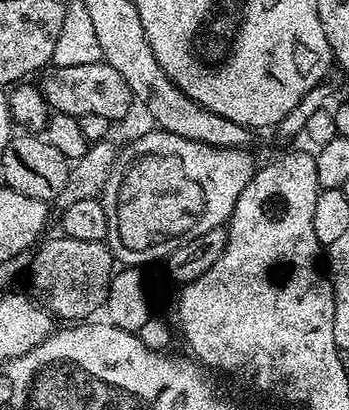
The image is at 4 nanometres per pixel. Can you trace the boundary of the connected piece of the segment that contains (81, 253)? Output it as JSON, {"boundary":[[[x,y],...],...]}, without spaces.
{"boundary":[[[62,235],[46,241],[34,250],[35,258],[32,256],[29,261],[30,292],[52,318],[59,320],[60,317],[63,320],[60,322],[79,323],[94,318],[91,316],[107,304],[111,274],[117,265],[110,248],[101,241],[86,241]]]}

